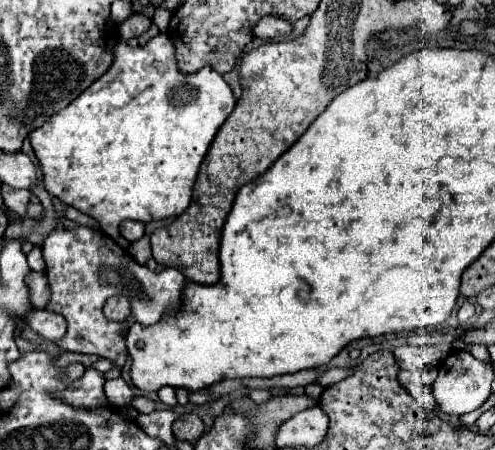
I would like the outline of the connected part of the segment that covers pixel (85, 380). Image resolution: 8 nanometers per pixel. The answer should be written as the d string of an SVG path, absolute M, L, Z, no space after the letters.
M89 367L85 371L85 375L71 385L71 389L63 391L61 399L65 403L75 405L75 407L101 407L101 405L109 405L105 393L103 393L103 383L105 383L103 373L93 369L93 367Z

